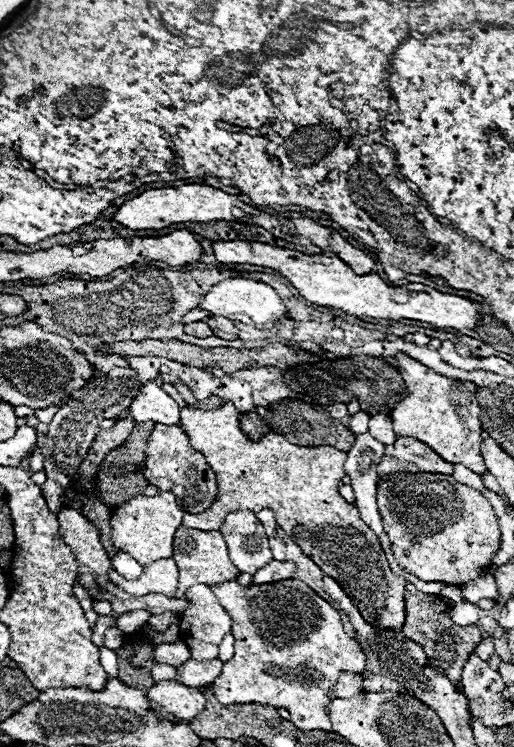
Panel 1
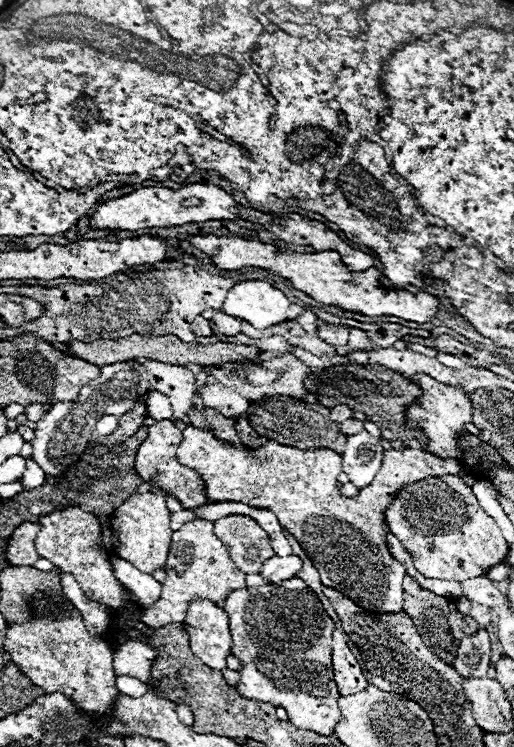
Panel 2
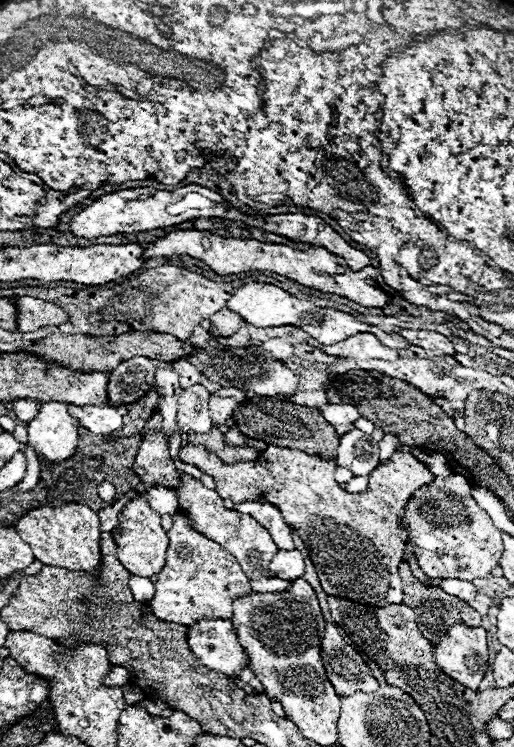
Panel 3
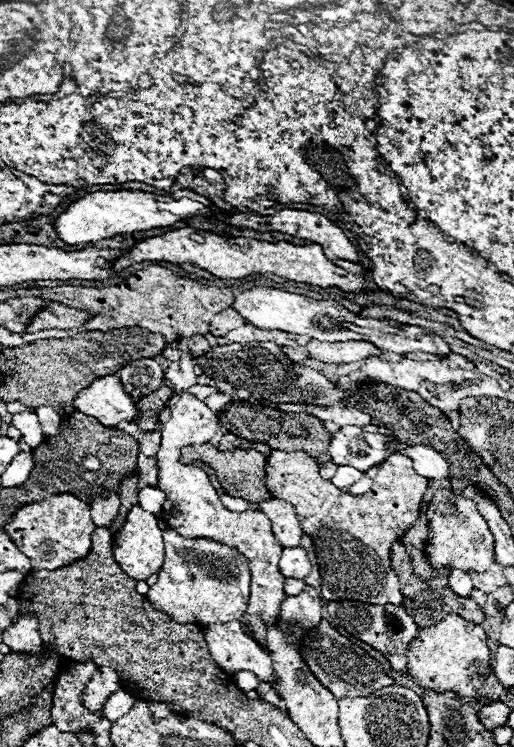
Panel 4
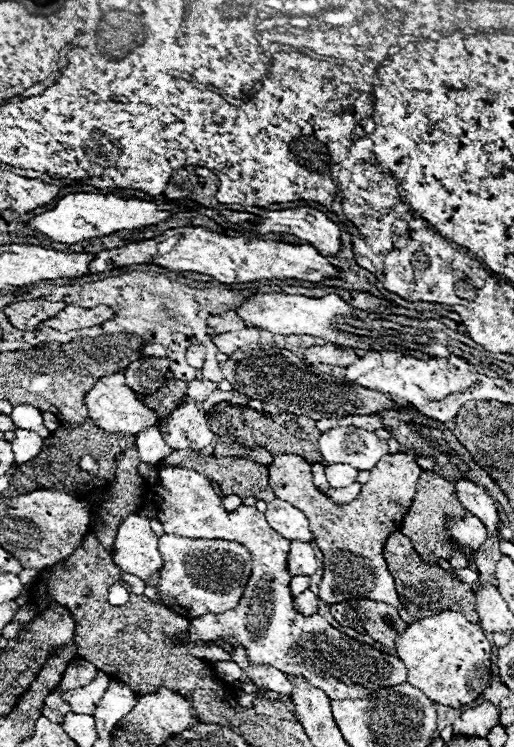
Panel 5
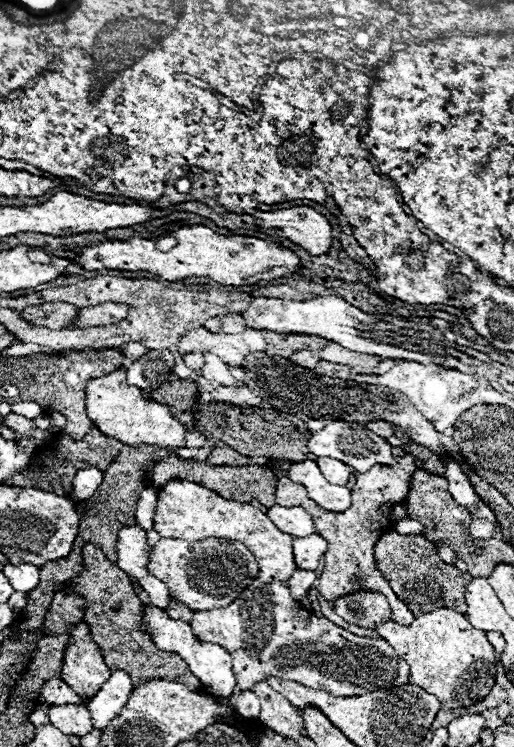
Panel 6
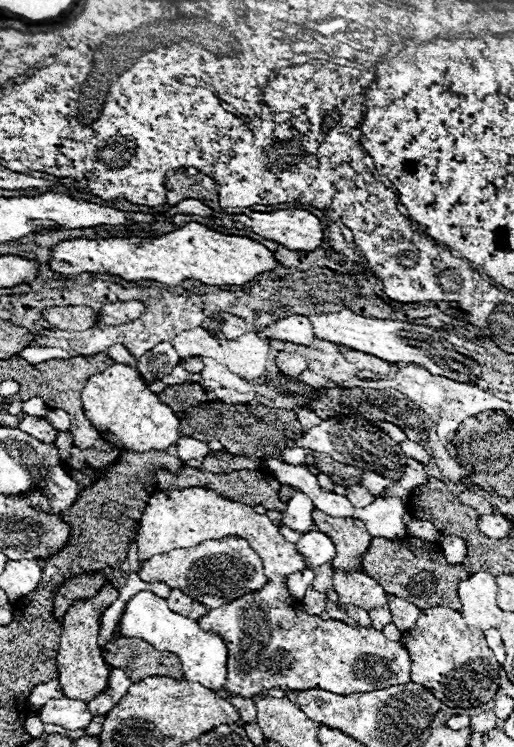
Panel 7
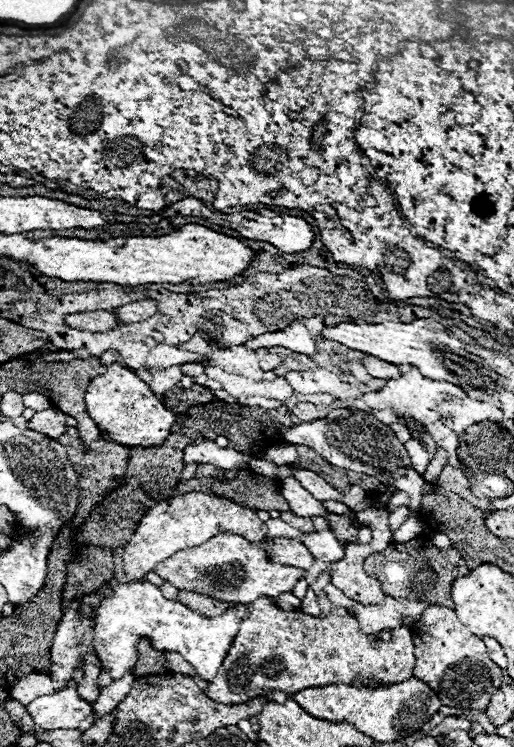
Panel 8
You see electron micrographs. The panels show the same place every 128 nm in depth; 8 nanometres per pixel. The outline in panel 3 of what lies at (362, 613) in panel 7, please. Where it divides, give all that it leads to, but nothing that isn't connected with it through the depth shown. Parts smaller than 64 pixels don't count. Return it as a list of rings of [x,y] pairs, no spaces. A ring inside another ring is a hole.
[[[454,624],[448,628],[444,638],[438,644],[432,644],[434,650],[434,662],[444,670],[444,674],[456,678],[462,686],[468,686],[468,690],[478,690],[484,672],[488,668],[488,646],[486,646],[486,630],[482,626],[472,628],[464,624]]]

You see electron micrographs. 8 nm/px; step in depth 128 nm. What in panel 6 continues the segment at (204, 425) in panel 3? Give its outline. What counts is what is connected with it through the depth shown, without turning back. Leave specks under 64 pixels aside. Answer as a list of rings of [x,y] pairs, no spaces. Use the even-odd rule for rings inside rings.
[[[190,424],[190,426],[186,426],[186,430],[188,430],[188,436],[186,436],[186,446],[188,448],[198,448],[198,446],[204,446],[208,440],[204,438],[204,434],[200,434],[198,430],[194,430],[194,426]],[[170,480],[156,496],[154,530],[160,538],[180,538],[186,542],[208,536],[240,540],[258,558],[258,578],[230,606],[196,612],[190,620],[198,638],[216,642],[232,654],[234,678],[240,690],[252,690],[256,682],[264,682],[268,676],[294,680],[306,688],[326,690],[334,696],[362,696],[408,682],[408,662],[384,638],[356,636],[326,618],[316,618],[292,598],[288,580],[298,568],[292,552],[294,538],[278,530],[266,514],[252,504],[226,500],[186,480]]]

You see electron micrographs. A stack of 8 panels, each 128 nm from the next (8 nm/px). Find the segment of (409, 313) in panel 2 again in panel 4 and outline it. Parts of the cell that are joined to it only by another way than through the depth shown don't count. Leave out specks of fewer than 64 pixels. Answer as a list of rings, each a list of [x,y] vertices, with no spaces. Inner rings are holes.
[[[180,228],[166,232],[162,236],[146,238],[138,242],[134,248],[126,250],[120,258],[114,262],[114,270],[120,272],[134,262],[144,260],[158,260],[158,262],[170,262],[170,264],[194,264],[206,272],[210,272],[216,278],[228,280],[240,280],[250,274],[276,274],[286,280],[304,282],[320,288],[336,286],[348,292],[362,292],[364,274],[362,266],[348,262],[348,260],[328,260],[322,246],[308,244],[308,246],[294,246],[290,242],[262,242],[254,238],[224,238],[206,230],[194,230],[194,228]]]

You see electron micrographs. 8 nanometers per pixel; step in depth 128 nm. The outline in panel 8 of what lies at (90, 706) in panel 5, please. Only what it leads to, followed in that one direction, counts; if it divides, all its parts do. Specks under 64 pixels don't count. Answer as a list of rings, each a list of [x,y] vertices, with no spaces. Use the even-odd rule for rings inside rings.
[[[32,672],[32,674],[18,678],[18,682],[12,688],[12,698],[22,702],[24,706],[28,706],[28,702],[32,702],[32,698],[44,696],[48,692],[54,692],[50,676],[44,672]]]

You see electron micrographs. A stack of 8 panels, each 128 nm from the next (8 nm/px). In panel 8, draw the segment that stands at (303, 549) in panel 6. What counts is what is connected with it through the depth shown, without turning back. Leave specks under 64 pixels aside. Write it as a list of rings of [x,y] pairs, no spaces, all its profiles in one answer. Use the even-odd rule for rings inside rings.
[[[322,530],[322,532],[314,532],[310,536],[302,536],[302,542],[308,546],[308,550],[312,552],[312,556],[316,560],[338,562],[340,558],[344,558],[346,544],[342,544],[334,536],[332,530]]]

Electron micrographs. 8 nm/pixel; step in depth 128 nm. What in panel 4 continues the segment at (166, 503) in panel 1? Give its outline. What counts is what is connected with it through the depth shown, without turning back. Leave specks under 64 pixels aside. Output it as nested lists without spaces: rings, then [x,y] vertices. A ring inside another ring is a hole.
[[[134,506],[128,512],[122,530],[114,536],[114,558],[118,566],[136,582],[146,580],[154,572],[160,572],[164,564],[164,540],[162,540],[162,530],[158,528],[154,514],[142,510],[140,506]]]

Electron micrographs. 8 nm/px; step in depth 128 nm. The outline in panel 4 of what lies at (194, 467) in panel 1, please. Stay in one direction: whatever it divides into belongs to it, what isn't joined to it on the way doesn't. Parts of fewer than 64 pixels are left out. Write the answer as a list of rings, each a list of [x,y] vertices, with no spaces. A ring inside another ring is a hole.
[[[138,454],[138,486],[156,486],[158,484],[158,466],[156,458],[146,458],[144,454]]]

